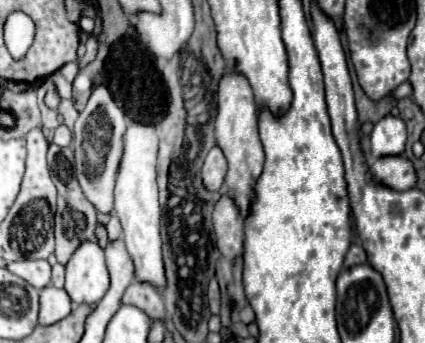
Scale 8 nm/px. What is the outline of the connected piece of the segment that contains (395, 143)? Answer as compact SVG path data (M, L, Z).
M386 115L380 119L370 135L370 153L374 157L402 155L406 145L406 125L400 117Z

